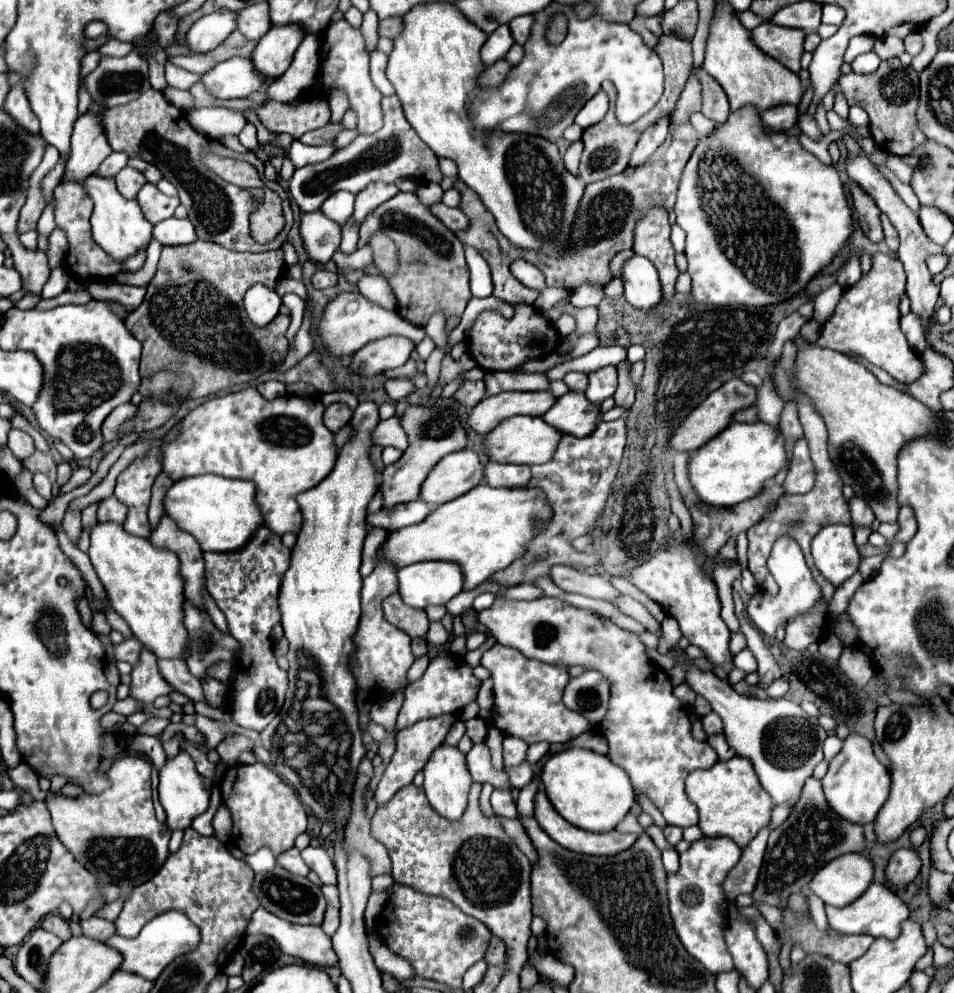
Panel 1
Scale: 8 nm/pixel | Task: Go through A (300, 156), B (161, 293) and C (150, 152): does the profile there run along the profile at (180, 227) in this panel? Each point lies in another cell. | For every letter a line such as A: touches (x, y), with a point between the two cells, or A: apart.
A: apart
B: touches (181, 244)
C: touches (193, 227)

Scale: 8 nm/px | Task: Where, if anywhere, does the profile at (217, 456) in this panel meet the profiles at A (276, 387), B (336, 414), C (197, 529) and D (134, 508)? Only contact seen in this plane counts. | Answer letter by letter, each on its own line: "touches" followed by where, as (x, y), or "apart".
A: touches (264, 397)
B: touches (325, 424)
C: touches (232, 478)
D: touches (162, 457)

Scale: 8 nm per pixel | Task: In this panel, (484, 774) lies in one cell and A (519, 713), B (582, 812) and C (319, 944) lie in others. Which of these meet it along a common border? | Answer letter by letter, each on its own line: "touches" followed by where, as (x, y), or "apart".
A: apart
B: apart
C: apart

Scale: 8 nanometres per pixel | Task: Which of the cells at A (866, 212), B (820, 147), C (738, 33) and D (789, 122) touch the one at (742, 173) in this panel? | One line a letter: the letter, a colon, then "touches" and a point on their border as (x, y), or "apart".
A: touches (850, 199)
B: touches (811, 152)
C: touches (745, 106)
D: touches (771, 130)

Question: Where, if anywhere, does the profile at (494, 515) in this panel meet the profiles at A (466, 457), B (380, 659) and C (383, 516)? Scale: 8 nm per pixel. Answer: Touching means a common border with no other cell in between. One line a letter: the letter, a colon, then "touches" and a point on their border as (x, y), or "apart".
A: touches (459, 496)
B: touches (389, 562)
C: touches (413, 524)

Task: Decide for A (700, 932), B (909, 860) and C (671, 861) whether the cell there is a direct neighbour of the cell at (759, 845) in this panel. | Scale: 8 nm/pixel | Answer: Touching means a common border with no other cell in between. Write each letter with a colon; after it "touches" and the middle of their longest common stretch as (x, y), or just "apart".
A: touches (729, 872)
B: apart
C: apart

